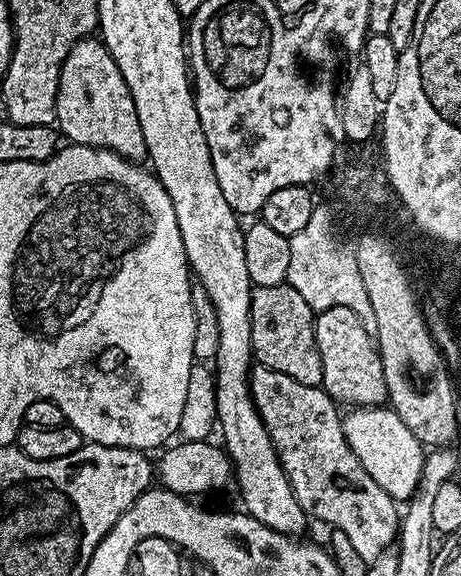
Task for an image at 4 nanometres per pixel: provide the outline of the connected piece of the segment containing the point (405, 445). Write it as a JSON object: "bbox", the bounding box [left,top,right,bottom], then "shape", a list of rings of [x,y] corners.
{"bbox":[342,407,426,502],"shape":[[[391,407],[355,408],[343,415],[342,429],[352,452],[360,460],[360,466],[372,474],[376,486],[383,488],[395,502],[409,501],[420,482],[422,467],[426,461],[424,445],[404,425]]]}

